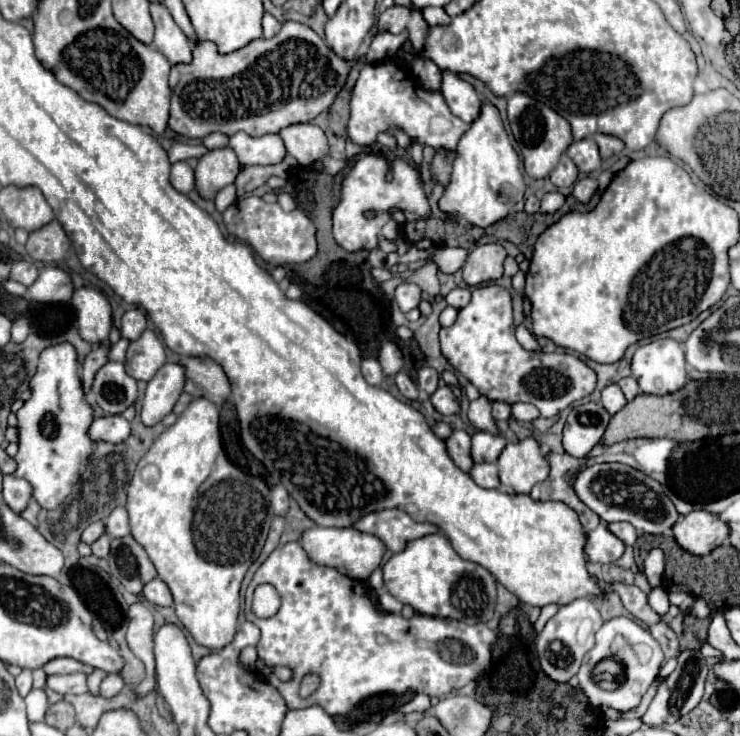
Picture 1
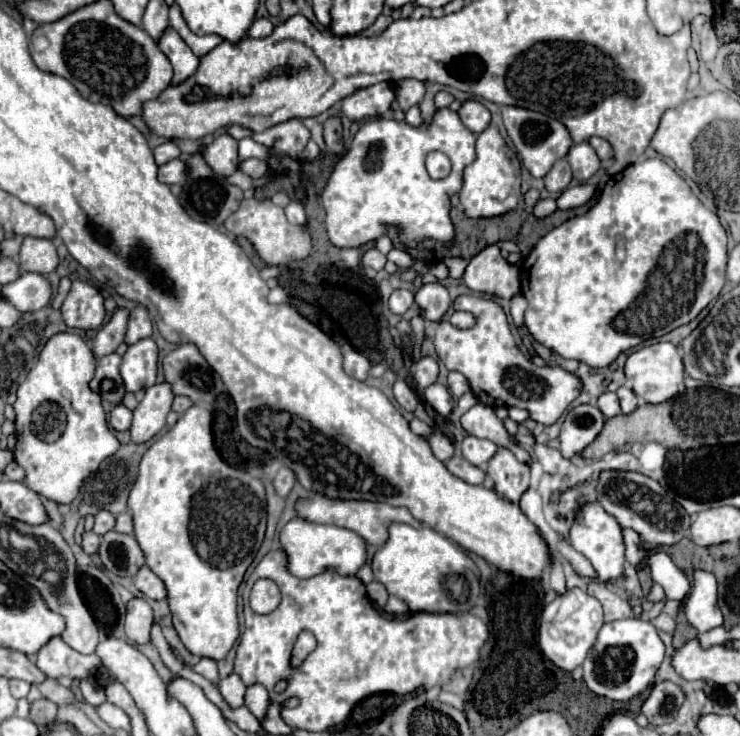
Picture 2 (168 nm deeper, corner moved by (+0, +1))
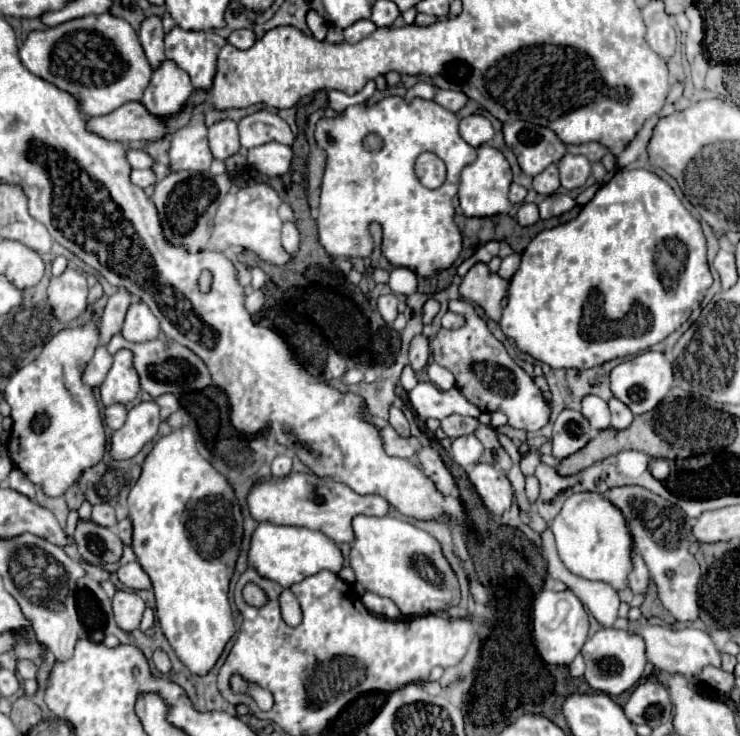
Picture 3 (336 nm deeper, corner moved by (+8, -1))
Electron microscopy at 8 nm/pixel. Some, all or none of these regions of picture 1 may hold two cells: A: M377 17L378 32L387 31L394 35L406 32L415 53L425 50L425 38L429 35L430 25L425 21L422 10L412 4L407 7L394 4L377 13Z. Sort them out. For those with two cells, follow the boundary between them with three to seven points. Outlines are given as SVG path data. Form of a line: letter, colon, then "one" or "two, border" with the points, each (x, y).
A: one

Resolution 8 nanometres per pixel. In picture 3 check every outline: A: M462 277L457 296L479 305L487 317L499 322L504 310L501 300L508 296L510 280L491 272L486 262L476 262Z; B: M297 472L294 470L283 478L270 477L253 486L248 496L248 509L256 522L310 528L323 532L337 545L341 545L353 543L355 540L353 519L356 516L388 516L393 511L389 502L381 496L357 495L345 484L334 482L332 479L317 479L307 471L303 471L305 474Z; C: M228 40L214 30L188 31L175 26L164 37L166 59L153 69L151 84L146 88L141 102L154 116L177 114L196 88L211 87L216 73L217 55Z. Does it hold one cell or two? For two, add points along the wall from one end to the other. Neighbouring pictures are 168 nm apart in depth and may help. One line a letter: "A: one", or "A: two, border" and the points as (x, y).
A: one
B: one
C: two, border (166, 59), (170, 59), (188, 75), (190, 83), (194, 88)

